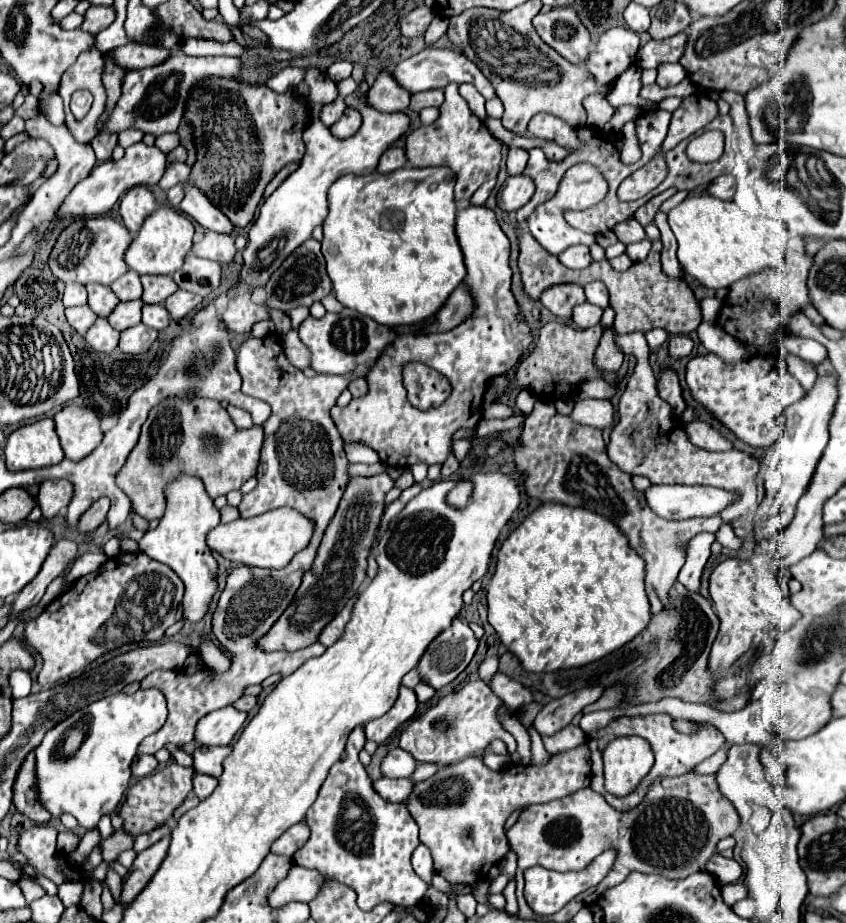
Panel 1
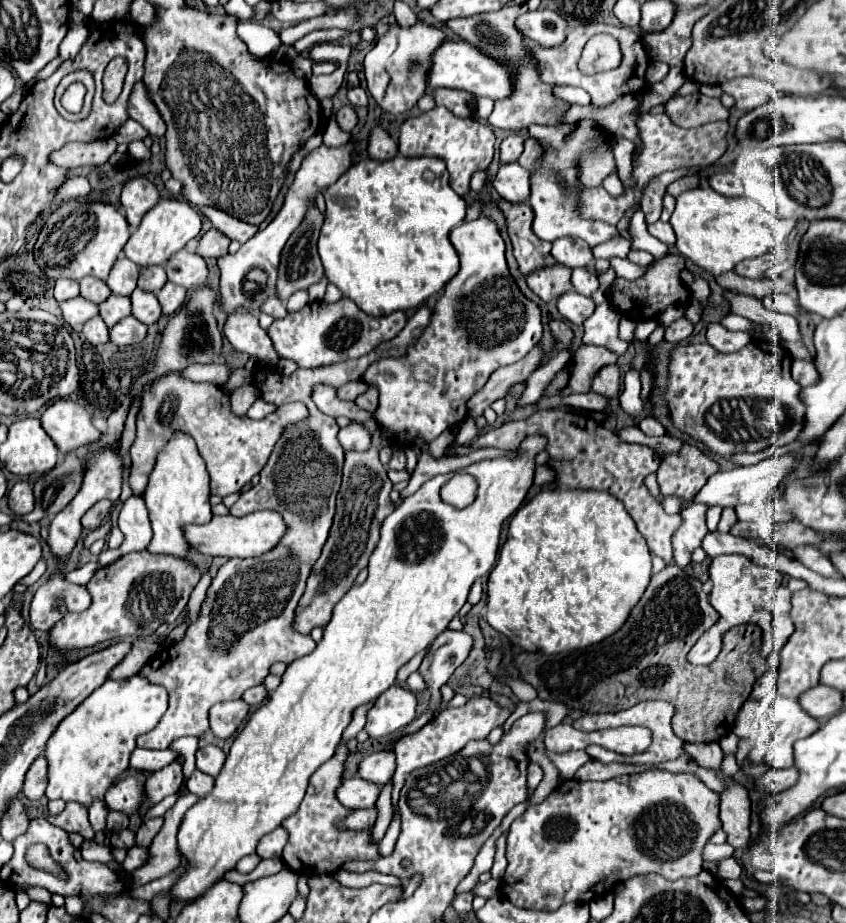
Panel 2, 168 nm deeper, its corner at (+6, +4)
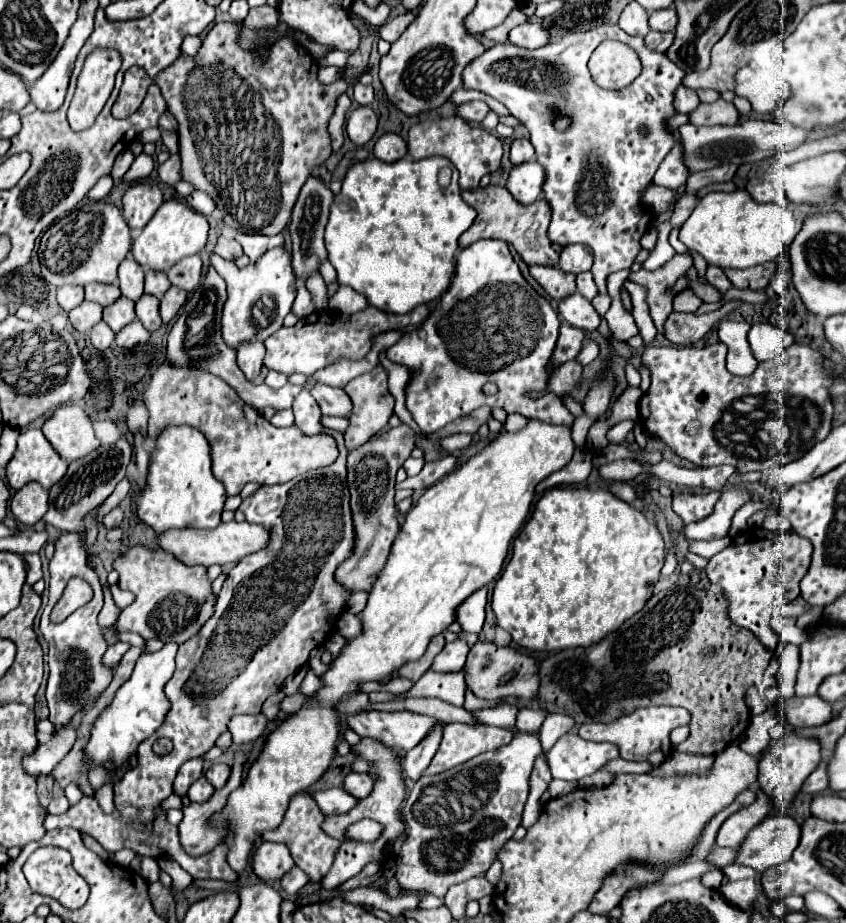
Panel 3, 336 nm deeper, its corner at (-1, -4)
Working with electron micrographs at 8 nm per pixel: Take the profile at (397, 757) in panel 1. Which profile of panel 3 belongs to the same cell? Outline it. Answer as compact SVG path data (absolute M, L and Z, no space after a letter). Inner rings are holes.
M351 772L351 774L347 774L347 778L343 780L343 786L341 786L341 788L343 788L347 794L351 794L353 798L361 800L361 798L369 796L369 792L373 790L373 778L371 778L367 772L363 772L363 774Z

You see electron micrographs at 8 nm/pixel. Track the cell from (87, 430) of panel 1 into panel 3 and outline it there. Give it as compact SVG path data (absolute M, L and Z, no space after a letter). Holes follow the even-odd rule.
M67 404L57 408L41 426L41 432L57 450L57 454L67 460L79 460L99 446L99 440L93 434L93 426L83 408Z

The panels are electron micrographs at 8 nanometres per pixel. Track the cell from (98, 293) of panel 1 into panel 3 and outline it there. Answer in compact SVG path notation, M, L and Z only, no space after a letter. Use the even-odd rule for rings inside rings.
M87 284L85 286L85 300L97 302L101 306L113 304L113 300L117 300L121 296L119 286L117 284Z

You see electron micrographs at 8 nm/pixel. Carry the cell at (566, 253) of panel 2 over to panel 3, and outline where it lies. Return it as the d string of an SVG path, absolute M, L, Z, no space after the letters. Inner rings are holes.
M583 244L563 246L561 260L559 260L559 268L563 272L579 274L585 270L591 270L591 266L593 266L593 252L587 246L583 246Z

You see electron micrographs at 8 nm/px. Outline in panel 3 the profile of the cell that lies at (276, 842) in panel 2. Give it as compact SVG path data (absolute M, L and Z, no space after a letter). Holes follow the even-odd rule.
M261 842L251 858L253 872L265 882L281 880L293 866L295 862L285 844L275 842Z

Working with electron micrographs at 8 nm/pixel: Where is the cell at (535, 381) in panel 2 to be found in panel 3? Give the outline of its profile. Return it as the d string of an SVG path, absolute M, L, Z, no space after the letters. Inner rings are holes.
M587 340L587 342L583 344L577 360L579 360L581 366L587 366L587 364L593 362L597 356L599 356L599 344L597 344L595 340Z

